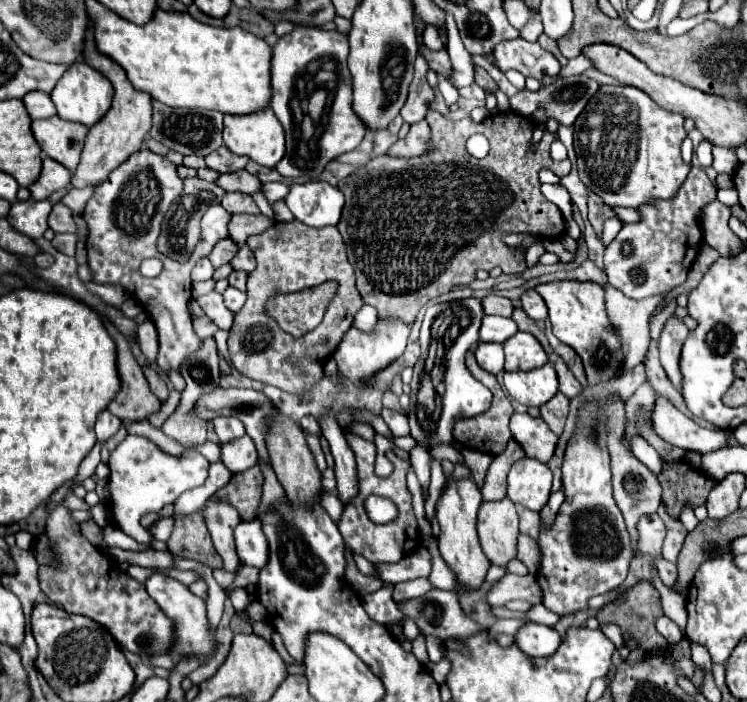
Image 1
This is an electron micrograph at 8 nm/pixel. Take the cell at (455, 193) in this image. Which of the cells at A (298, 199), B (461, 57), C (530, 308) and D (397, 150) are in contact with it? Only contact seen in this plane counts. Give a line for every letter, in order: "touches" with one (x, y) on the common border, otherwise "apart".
A: touches (343, 205)
B: apart
C: apart
D: touches (427, 149)

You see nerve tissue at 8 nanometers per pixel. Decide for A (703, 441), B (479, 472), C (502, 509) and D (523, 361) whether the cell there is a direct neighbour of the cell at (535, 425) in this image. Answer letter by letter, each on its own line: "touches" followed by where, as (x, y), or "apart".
A: apart
B: apart
C: apart
D: apart

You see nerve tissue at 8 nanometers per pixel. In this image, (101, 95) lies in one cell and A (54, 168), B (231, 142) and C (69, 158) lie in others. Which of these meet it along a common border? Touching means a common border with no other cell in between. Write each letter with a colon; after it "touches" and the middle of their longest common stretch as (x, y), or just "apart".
A: apart
B: apart
C: touches (72, 120)

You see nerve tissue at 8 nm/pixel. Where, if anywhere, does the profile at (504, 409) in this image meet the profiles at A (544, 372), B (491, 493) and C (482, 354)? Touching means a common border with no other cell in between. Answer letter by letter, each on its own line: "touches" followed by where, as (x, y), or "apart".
A: touches (506, 394)
B: touches (504, 448)
C: touches (481, 367)

